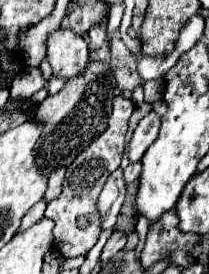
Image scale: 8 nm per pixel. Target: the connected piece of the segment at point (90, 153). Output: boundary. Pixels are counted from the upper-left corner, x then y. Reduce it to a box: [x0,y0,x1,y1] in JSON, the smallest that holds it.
[45,95,135,257]

